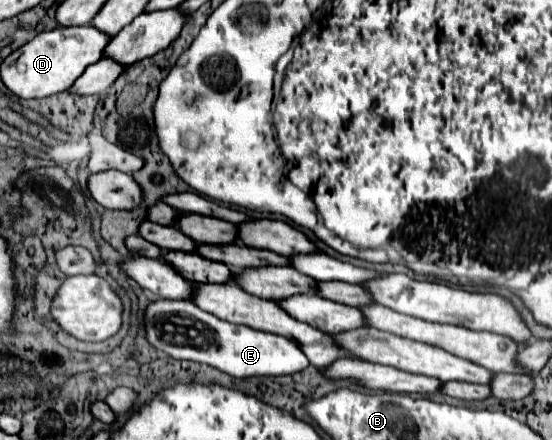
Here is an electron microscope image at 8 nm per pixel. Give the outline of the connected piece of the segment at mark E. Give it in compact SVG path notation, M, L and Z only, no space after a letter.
M159 300L147 308L147 340L161 352L177 360L193 360L209 364L233 378L249 376L281 376L301 372L309 366L307 356L297 342L261 332L249 326L229 324L211 312L201 310L191 300Z

